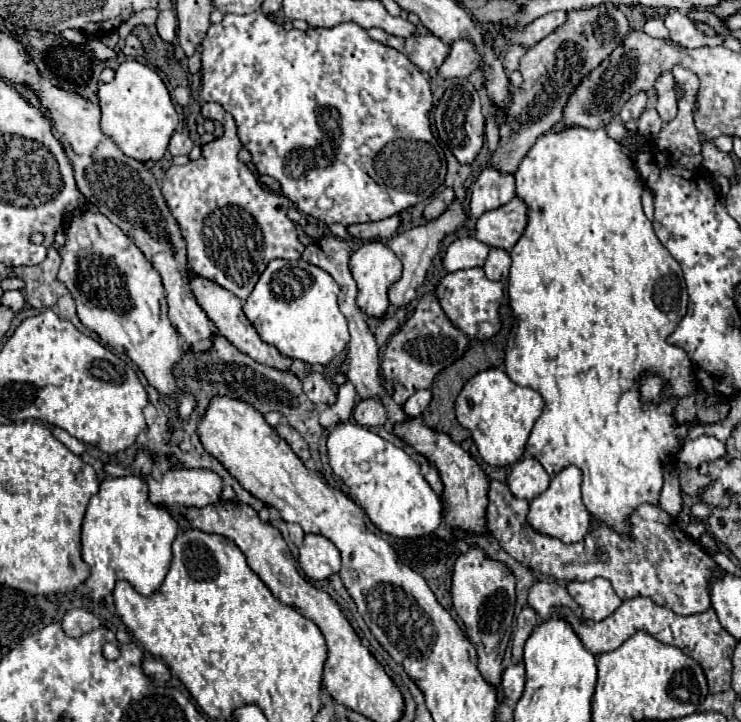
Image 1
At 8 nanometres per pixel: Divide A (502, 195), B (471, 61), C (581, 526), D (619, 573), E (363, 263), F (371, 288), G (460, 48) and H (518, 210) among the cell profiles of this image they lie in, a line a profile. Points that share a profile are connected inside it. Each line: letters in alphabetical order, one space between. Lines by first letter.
A
B G
C
D
E F
H

